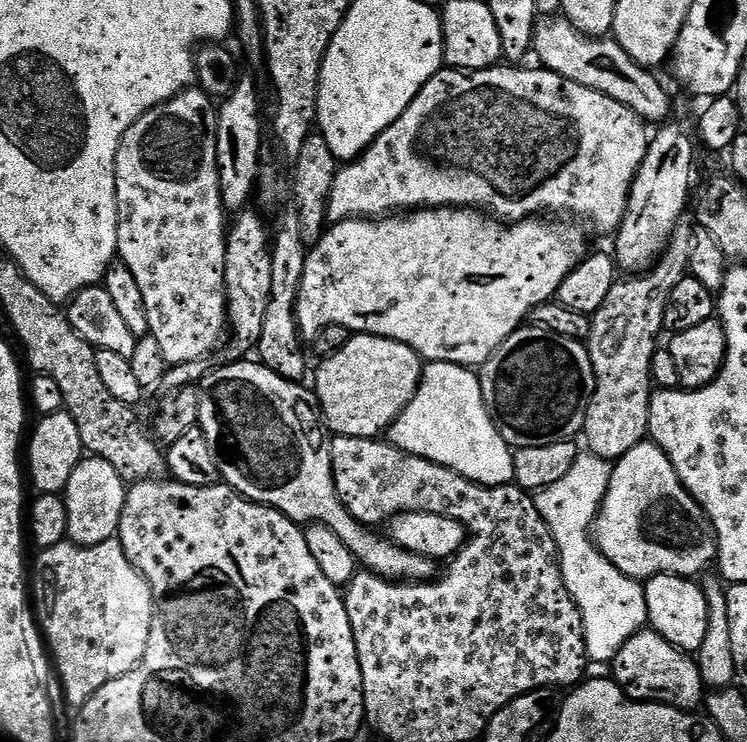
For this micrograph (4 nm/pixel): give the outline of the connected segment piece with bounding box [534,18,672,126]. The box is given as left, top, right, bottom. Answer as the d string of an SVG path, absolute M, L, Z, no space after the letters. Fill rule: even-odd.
M548 18L536 25L534 56L549 72L578 82L578 86L590 86L590 90L598 90L598 94L606 94L614 102L622 102L622 106L634 110L649 125L663 125L671 117L668 115L672 112L672 100L660 85L657 73L634 62L615 38L587 36L568 20Z

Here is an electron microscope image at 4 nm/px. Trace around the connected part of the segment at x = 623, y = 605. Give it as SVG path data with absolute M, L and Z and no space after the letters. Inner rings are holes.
M582 454L567 472L566 478L554 482L554 486L543 488L534 496L538 512L545 519L557 544L566 590L570 590L570 598L574 598L582 614L589 658L586 676L590 680L612 679L612 659L618 650L622 650L622 646L626 646L626 642L630 642L630 638L634 638L634 634L645 631L648 624L644 584L622 574L622 570L610 563L596 547L596 515L606 498L611 477L612 464L609 461Z

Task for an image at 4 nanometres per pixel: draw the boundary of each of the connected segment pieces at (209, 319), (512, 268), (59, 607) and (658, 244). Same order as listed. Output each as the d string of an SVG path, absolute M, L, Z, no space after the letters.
M199 86L185 87L184 91L176 93L174 98L169 100L161 100L158 106L149 108L136 121L128 126L128 129L122 133L120 145L118 146L118 154L114 158L114 211L118 214L118 242L116 243L116 252L119 259L126 266L130 266L130 274L134 274L135 280L138 282L138 290L142 290L142 298L146 302L146 318L148 319L148 331L151 336L156 339L158 346L164 355L165 365L185 364L186 362L194 362L195 360L203 360L211 357L211 352L216 347L221 347L220 339L225 339L226 329L228 328L228 299L226 298L226 290L224 289L224 263L226 262L226 220L224 224L224 216L226 217L226 209L222 202L222 190L220 189L220 171L218 170L218 154L216 153L216 117L218 115L217 105L214 103L213 97L206 95Z
M421 208L409 211L407 214L389 214L383 218L357 218L341 220L333 223L325 231L317 244L311 245L306 258L306 274L302 278L302 286L296 303L296 317L300 327L300 335L305 341L315 341L321 328L337 324L346 326L353 334L365 336L381 336L387 340L397 340L410 346L420 355L421 361L437 364L461 364L463 368L475 369L495 354L498 346L510 338L531 317L538 306L549 303L555 297L558 286L562 286L562 278L570 274L589 255L588 240L579 228L579 223L563 224L560 218L529 218L504 223L491 215L475 208Z
M113 538L106 542L98 542L98 546L86 546L85 548L71 542L65 542L58 546L45 548L39 555L40 557L36 560L36 569L33 572L31 569L30 572L31 579L32 576L36 579L34 612L38 617L39 627L42 629L42 636L46 641L46 648L50 653L51 663L54 665L55 671L56 668L60 671L60 684L64 687L64 696L73 704L73 709L78 710L87 700L94 698L94 694L98 694L98 690L102 690L102 686L106 686L106 682L114 682L118 678L130 674L130 670L134 670L144 661L146 646L150 642L152 619L156 613L156 599L152 597L152 591L144 575L132 565L130 558L126 558L126 550L122 550L119 539Z
M665 123L655 129L648 141L648 153L628 195L626 214L614 233L616 267L624 274L639 274L656 265L668 249L676 227L685 219L688 195L692 192L692 167L696 148L692 136L680 124Z

